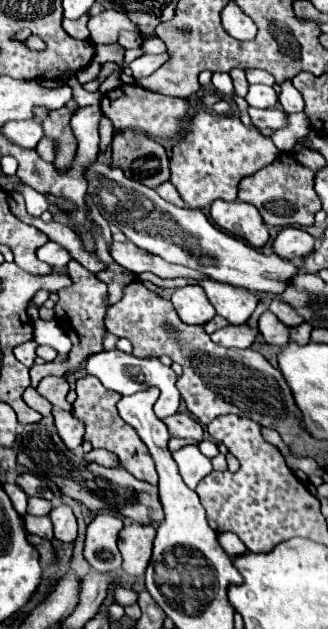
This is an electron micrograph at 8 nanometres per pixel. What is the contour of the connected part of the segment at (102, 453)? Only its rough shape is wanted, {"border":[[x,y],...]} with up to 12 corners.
{"border":[[105,449],[85,453],[87,461],[103,467],[119,467],[117,457]]}

